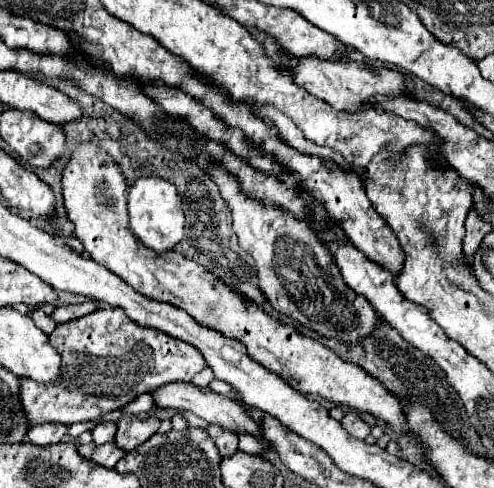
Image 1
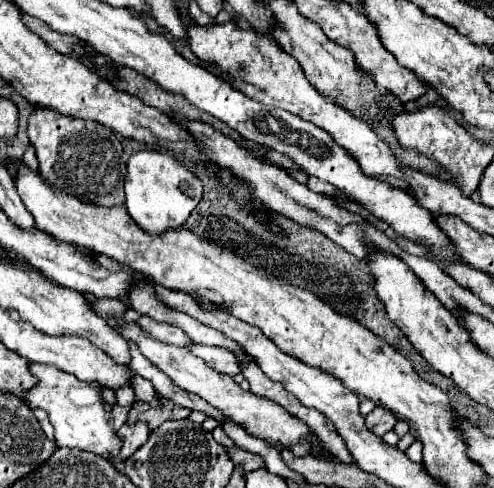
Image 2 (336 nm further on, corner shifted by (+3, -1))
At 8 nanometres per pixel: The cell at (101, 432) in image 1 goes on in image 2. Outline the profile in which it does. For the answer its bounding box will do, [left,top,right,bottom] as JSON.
[112,404,130,430]

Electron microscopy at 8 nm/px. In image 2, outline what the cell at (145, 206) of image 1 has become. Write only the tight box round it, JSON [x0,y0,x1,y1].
[124,150,204,234]

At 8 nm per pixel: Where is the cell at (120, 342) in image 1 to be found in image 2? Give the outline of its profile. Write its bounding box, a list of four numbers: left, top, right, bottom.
[192,344,240,376]

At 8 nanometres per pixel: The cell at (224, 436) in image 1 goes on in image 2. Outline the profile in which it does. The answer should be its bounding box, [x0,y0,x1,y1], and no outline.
[228,448,266,472]

